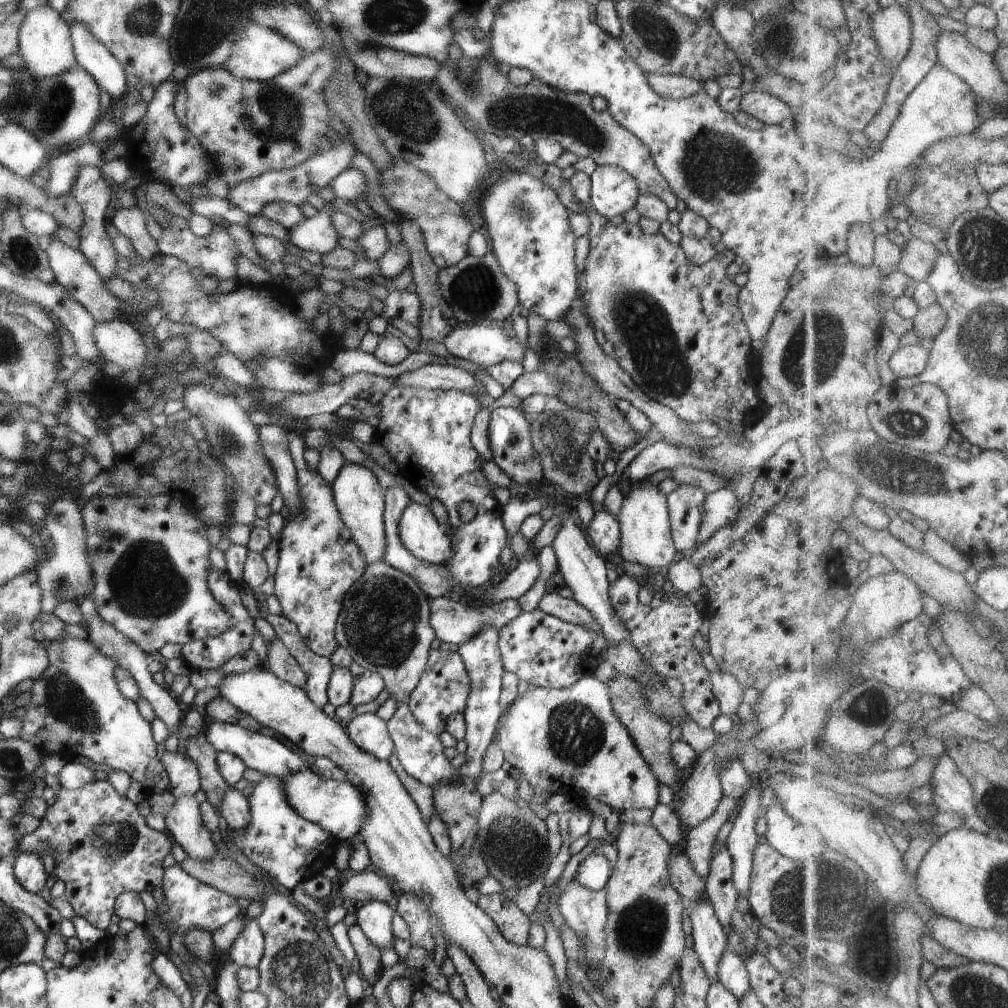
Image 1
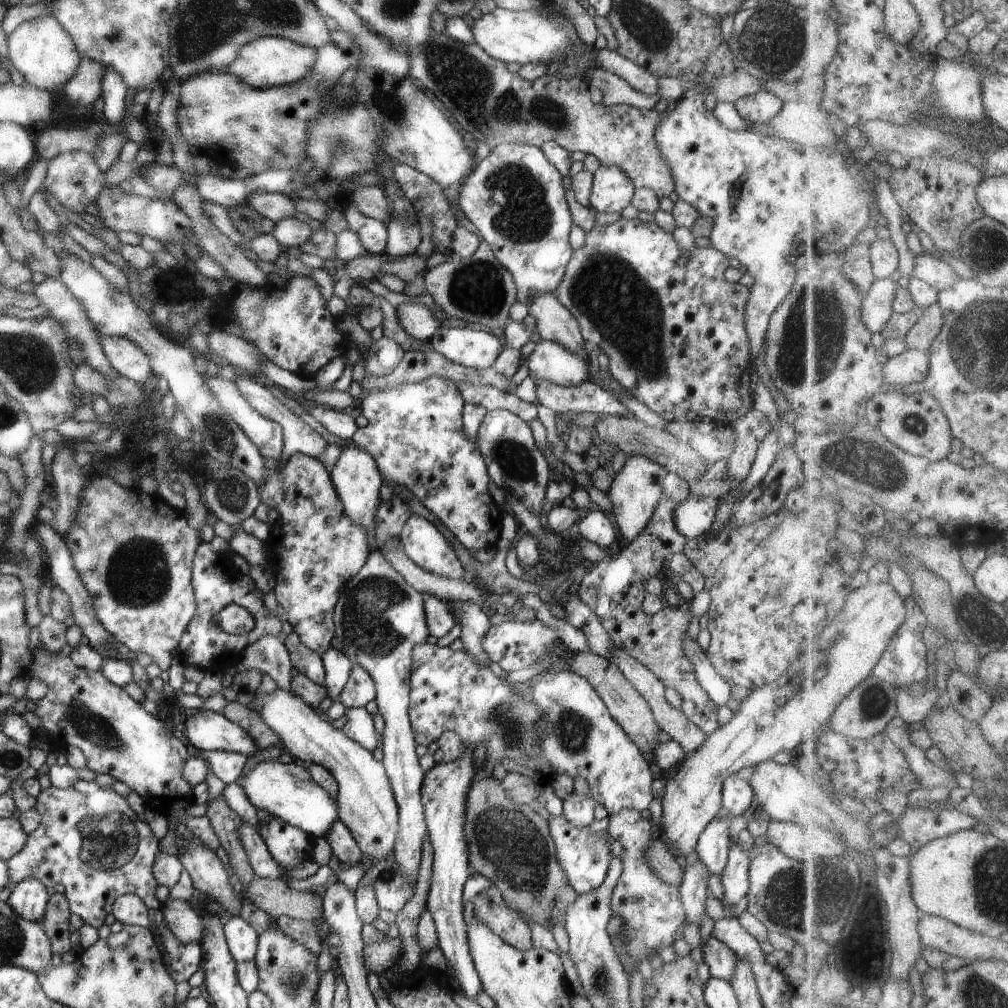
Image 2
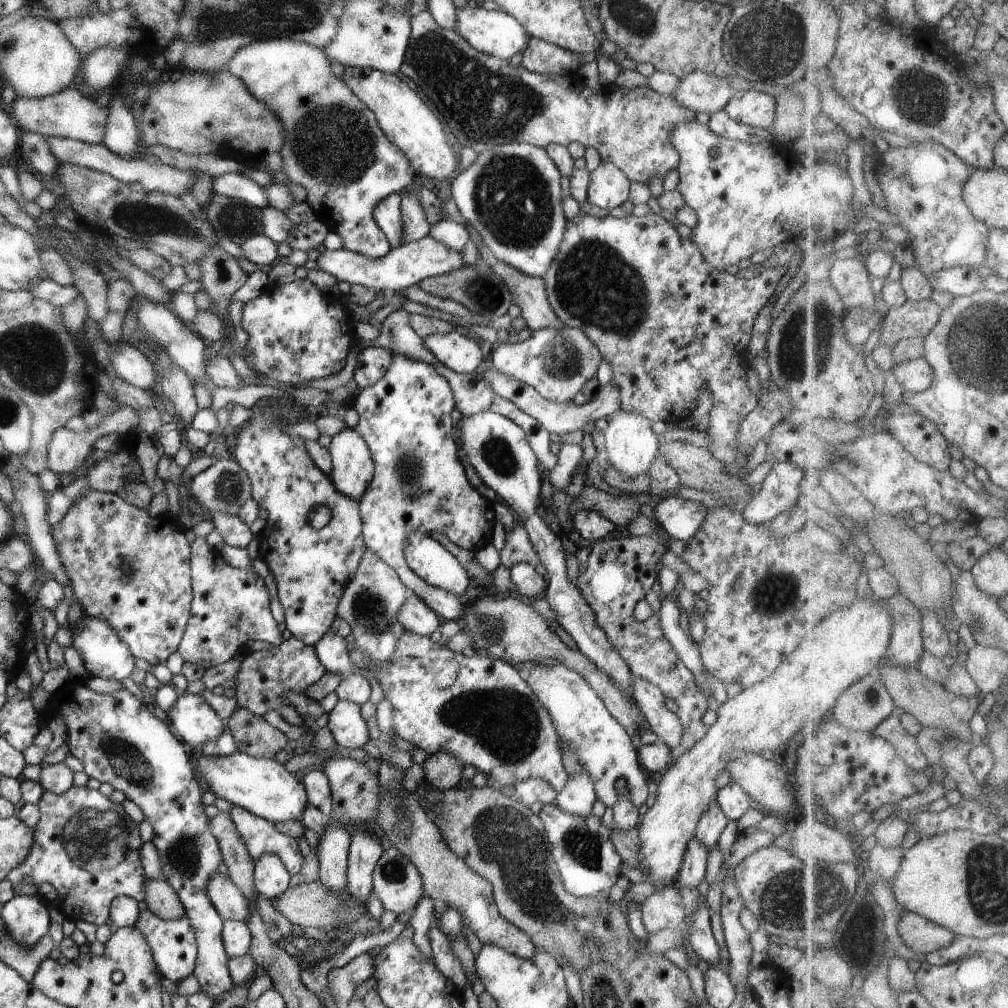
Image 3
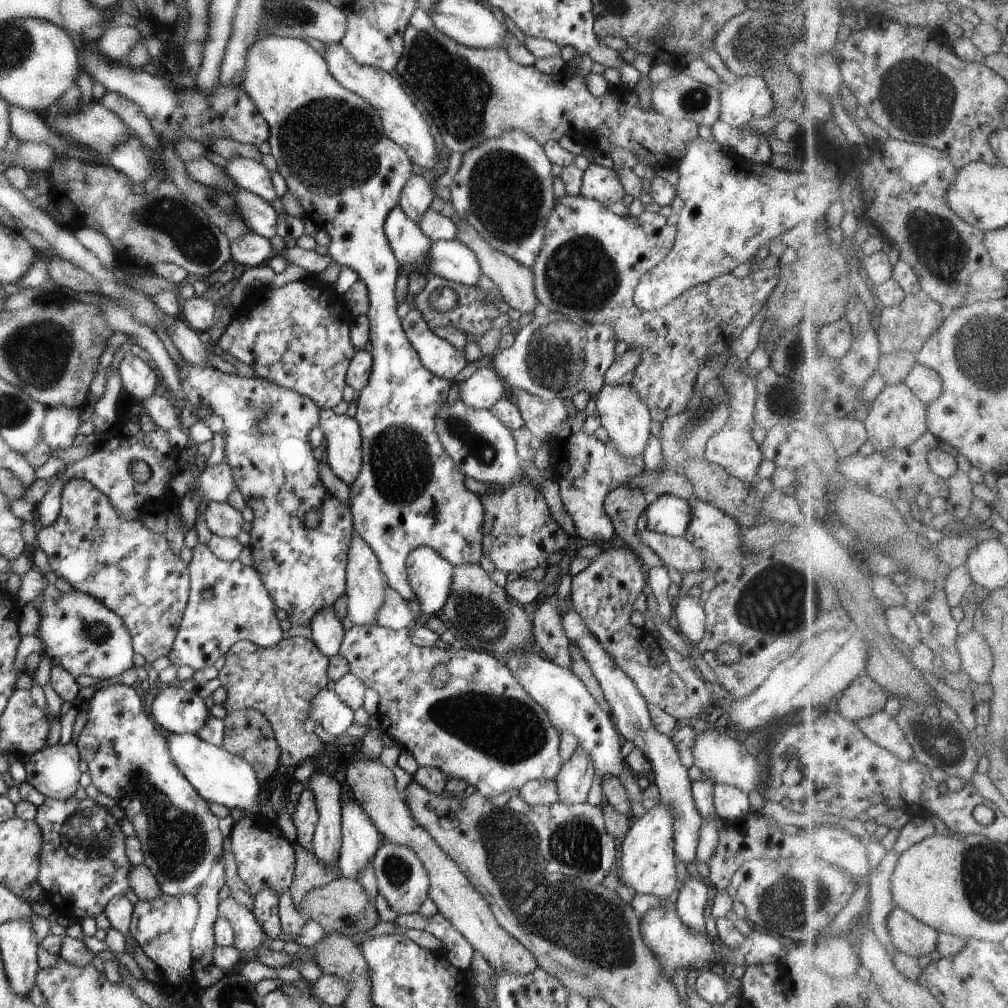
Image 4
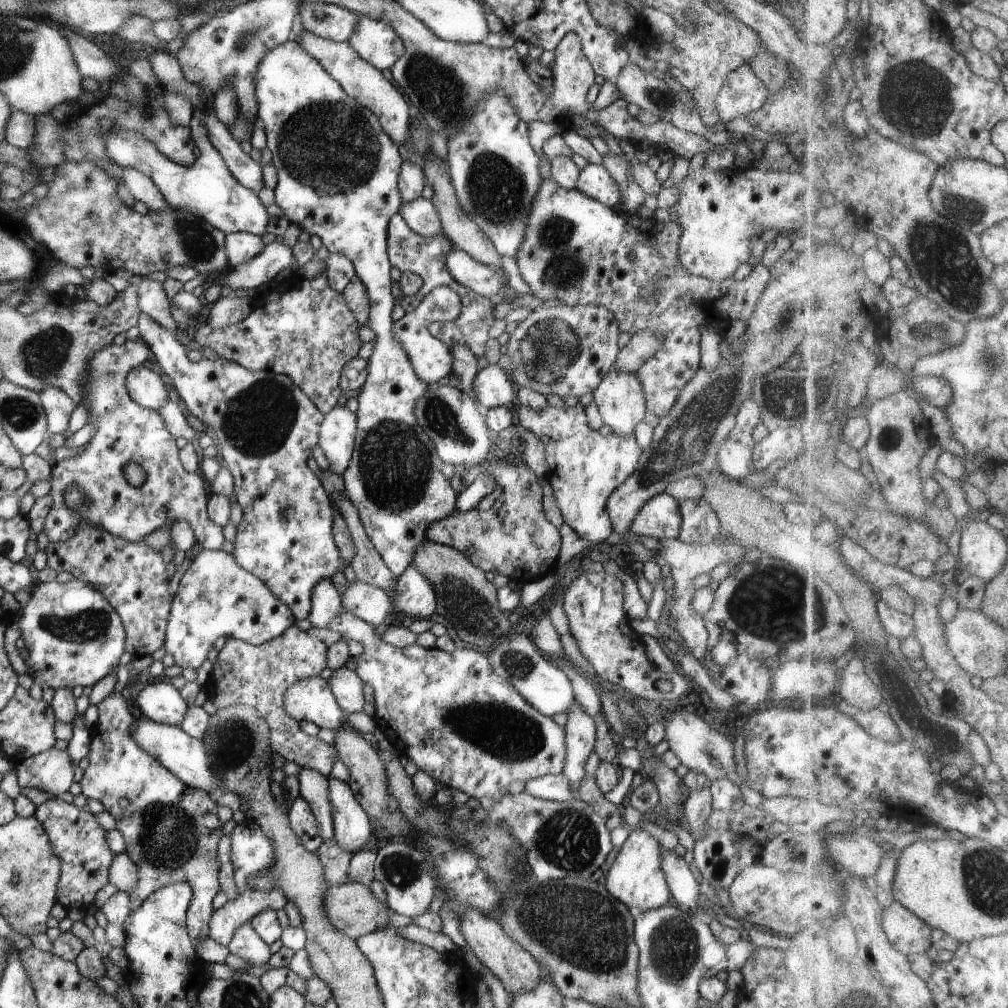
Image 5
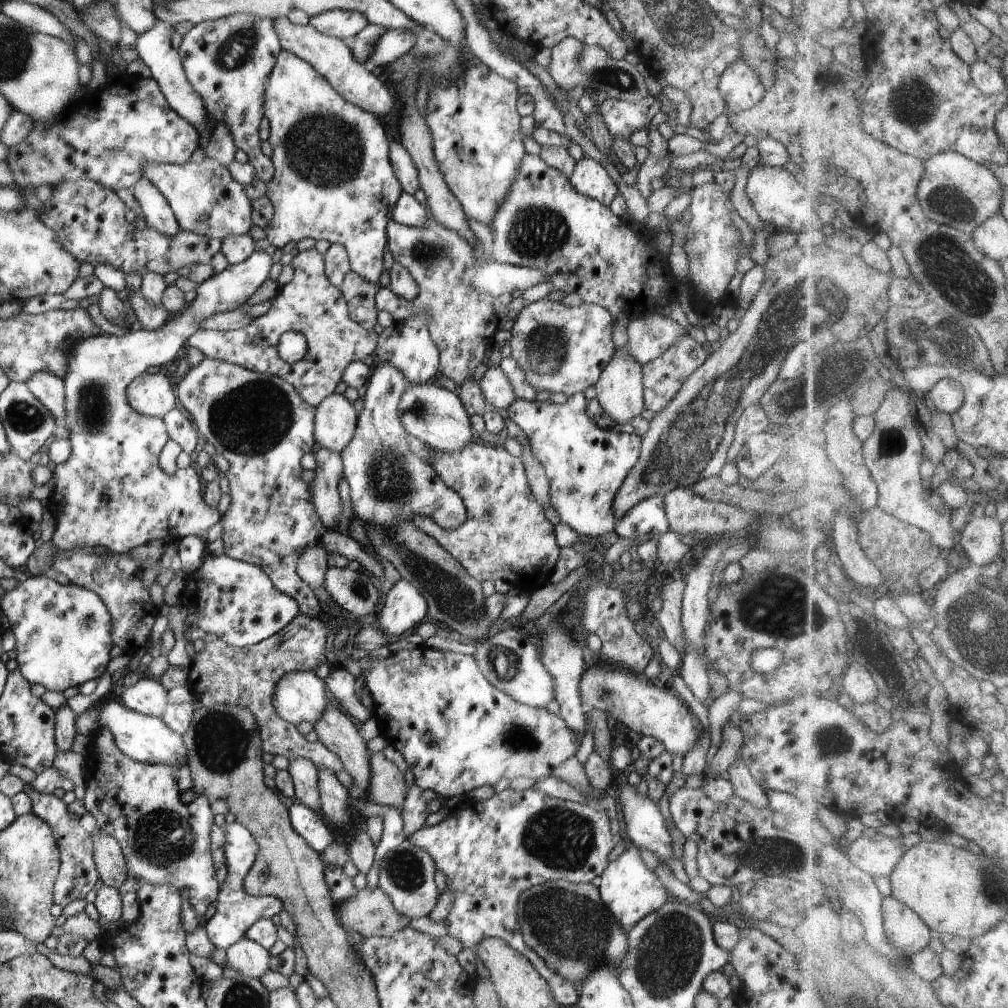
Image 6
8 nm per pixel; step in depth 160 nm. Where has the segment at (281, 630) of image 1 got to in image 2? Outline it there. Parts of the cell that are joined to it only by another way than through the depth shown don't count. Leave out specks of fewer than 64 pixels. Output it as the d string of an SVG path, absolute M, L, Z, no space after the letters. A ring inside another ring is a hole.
M297 633L287 634L283 642L289 652L294 670L305 674L312 682L324 684L325 670L321 656L302 644Z

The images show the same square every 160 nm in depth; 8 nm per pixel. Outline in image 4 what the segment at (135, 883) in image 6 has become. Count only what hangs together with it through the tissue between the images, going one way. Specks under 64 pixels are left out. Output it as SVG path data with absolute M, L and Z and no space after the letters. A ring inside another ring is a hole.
M111 685L97 690L91 697L87 722L84 725L76 744L79 757L87 762L91 783L102 794L111 796L118 805L119 798L130 798L124 806L126 820L132 822L136 836L140 841L142 852L145 854L143 864L157 878L162 895L193 894L199 902L197 921L191 934L192 981L200 990L214 986L225 974L213 960L213 948L216 946L214 925L219 917L218 892L225 884L224 837L220 831L220 818L215 816L207 803L186 777L178 770L167 749L166 739L160 728L154 726L147 712L142 710L142 692L136 686Z

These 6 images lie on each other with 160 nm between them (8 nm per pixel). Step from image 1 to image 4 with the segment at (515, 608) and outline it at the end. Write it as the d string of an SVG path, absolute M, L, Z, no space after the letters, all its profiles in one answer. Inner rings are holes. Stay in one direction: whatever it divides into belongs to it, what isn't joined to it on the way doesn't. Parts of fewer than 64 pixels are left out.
M392 587L386 589L385 599L381 609L375 616L378 625L387 629L408 629L418 626L422 620L422 614L417 610L412 612L408 601L402 598Z

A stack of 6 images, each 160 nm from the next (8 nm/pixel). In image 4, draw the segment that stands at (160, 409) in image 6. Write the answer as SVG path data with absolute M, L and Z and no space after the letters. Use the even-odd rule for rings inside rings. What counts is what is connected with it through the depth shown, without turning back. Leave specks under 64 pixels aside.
M128 351L118 366L118 372L126 397L142 403L154 395L159 383L158 372L144 360Z

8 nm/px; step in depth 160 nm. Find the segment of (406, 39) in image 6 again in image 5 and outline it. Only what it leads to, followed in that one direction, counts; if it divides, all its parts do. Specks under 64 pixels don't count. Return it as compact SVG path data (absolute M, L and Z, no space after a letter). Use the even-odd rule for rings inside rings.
M359 15L357 25L354 32L350 35L348 42L362 60L369 62L374 68L381 71L390 68L405 51L402 39L388 23L378 20L373 21L364 15Z

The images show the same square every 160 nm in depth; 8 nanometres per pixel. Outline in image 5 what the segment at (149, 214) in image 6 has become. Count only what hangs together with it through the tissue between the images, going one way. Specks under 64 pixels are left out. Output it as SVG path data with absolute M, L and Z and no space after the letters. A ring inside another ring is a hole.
M123 167L122 183L124 183L134 200L142 202L149 211L161 213L167 202L157 184L142 172L130 167Z

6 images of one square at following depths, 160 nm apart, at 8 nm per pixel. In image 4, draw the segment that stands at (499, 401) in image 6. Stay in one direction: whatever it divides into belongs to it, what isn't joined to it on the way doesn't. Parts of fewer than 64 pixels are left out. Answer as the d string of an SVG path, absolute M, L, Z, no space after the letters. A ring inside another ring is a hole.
M483 367L469 374L461 384L459 398L475 409L492 408L496 402L507 396L506 384L493 368Z

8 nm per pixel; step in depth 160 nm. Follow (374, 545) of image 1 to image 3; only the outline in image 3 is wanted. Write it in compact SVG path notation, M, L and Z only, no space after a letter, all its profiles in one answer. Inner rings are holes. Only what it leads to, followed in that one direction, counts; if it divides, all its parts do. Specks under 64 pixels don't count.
M348 426L335 434L329 445L333 466L330 478L335 488L359 502L375 471L368 445L355 428Z

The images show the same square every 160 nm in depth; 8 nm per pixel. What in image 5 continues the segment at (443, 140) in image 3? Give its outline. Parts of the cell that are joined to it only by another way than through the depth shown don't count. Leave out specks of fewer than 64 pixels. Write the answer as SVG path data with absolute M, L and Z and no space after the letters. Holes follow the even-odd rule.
M302 31L299 37L294 38L308 54L311 54L324 67L324 70L334 79L342 90L367 108L380 121L380 126L386 134L398 145L408 140L408 122L410 122L410 106L404 96L387 80L382 71L374 68L369 62L362 60L348 41L333 41L323 39L310 31Z

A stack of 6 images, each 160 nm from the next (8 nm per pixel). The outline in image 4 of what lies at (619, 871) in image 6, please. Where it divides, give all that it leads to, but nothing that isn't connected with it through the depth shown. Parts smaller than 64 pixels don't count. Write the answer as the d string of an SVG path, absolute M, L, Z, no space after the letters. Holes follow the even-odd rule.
M661 804L648 809L644 816L633 820L622 842L620 884L635 890L638 895L652 894L661 901L671 902L680 881L675 867L675 845L673 842L672 815Z

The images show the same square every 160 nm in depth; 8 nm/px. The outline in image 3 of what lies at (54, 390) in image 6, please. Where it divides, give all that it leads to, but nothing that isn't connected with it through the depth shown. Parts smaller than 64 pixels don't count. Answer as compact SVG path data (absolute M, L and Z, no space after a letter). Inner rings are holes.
M60 427L51 436L47 448L47 468L58 474L70 474L80 468L94 443L101 437L100 431L77 433L68 427Z

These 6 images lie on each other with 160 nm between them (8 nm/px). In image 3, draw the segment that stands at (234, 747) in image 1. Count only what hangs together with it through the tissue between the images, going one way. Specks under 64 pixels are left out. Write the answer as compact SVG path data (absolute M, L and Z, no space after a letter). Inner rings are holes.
M182 693L167 716L175 736L189 749L201 749L207 740L218 738L226 729L225 721L202 695Z

